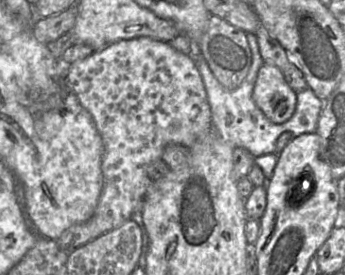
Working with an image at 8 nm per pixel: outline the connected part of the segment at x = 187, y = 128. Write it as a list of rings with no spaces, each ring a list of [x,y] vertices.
[[[139,37],[110,44],[71,63],[67,82],[81,106],[92,116],[103,143],[103,184],[96,209],[87,221],[72,225],[55,240],[62,250],[69,253],[120,227],[131,220],[136,211],[141,211],[143,200],[152,183],[147,175],[148,165],[162,159],[167,145],[177,144],[189,149],[213,129],[213,123],[204,83],[192,56],[175,50],[166,42]]]

